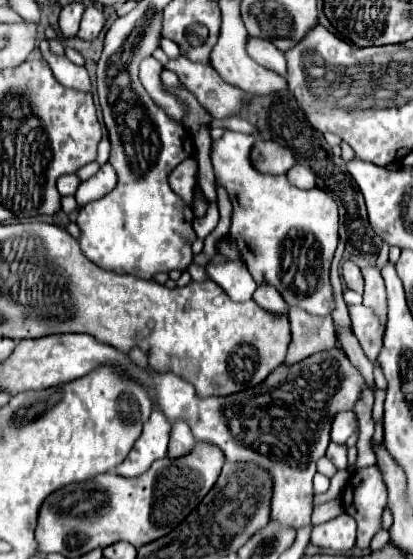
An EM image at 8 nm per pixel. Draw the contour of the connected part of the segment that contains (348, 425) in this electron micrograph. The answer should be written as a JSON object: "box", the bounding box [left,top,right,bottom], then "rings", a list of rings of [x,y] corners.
{"box":[331,411,359,445],"rings":[[[355,411],[337,413],[331,427],[331,441],[343,445],[353,433],[359,433],[359,417]]]}

